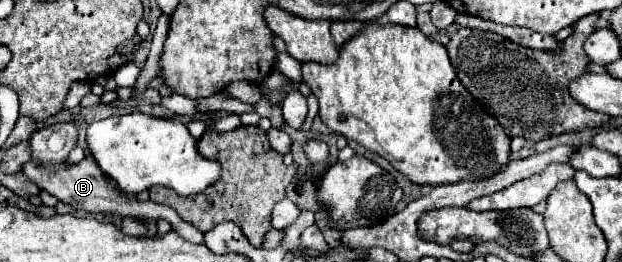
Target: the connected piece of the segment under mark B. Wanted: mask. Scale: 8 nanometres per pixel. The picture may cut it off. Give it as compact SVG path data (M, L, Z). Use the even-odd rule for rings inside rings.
M55 123L51 127L45 127L45 129L39 129L35 131L31 137L29 137L29 143L31 143L31 149L33 149L33 161L29 161L29 165L25 165L25 175L31 179L31 181L37 181L37 185L41 185L43 191L55 195L59 201L71 205L73 209L81 209L81 211L87 211L87 213L105 213L105 215L111 215L111 217L131 217L131 219L137 219L137 221L159 221L159 219L165 219L171 223L173 231L177 235L181 235L183 239L191 241L191 243L203 243L203 233L185 223L173 207L169 205L159 205L159 203L153 203L153 201L137 201L137 199L129 199L125 197L119 189L115 189L111 185L111 179L101 173L101 169L95 165L95 163L79 163L79 165L71 165L71 167L65 167L65 157L69 155L69 151L77 145L77 127L73 123Z

